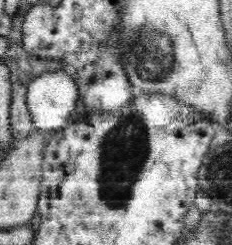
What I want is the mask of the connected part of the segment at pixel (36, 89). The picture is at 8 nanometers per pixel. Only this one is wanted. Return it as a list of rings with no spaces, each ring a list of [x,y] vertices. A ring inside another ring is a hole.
[[[65,70],[43,72],[27,86],[27,107],[33,126],[51,132],[70,123],[81,90],[75,78]]]

